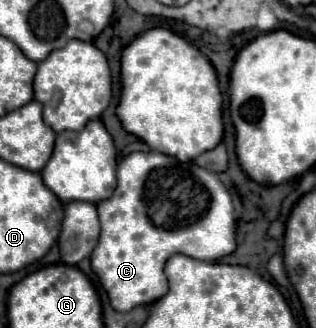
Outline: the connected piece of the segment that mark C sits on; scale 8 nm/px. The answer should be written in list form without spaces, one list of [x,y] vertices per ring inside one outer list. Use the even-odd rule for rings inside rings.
[[[135,151],[121,159],[117,167],[117,187],[107,201],[97,203],[101,237],[91,253],[91,269],[99,277],[115,311],[131,311],[137,305],[149,305],[167,293],[163,267],[175,253],[199,261],[215,261],[235,251],[235,217],[231,195],[221,179],[197,165],[185,165],[169,155],[155,151]]]

